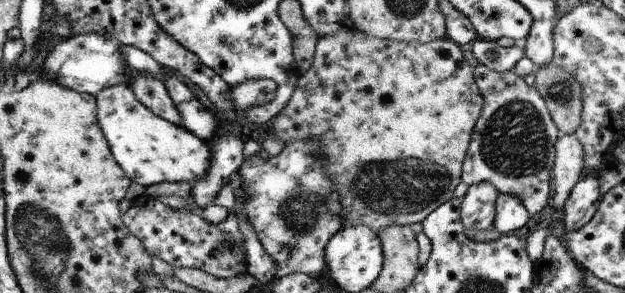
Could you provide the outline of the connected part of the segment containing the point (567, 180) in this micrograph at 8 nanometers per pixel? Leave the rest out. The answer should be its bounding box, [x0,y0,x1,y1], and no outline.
[551,134,585,209]

